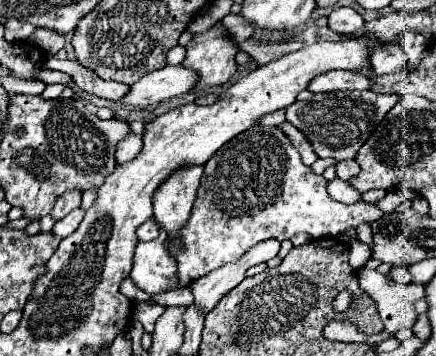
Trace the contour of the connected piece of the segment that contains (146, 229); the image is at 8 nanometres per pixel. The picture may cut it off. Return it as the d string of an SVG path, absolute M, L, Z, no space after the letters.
M154 220L140 224L136 230L136 238L138 238L138 242L148 242L148 240L158 238L158 224Z

